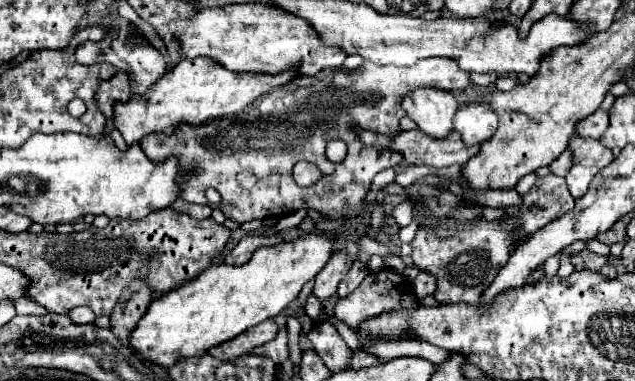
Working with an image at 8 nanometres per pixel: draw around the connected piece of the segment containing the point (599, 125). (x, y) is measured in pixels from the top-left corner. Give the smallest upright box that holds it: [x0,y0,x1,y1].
[577,109,609,139]

